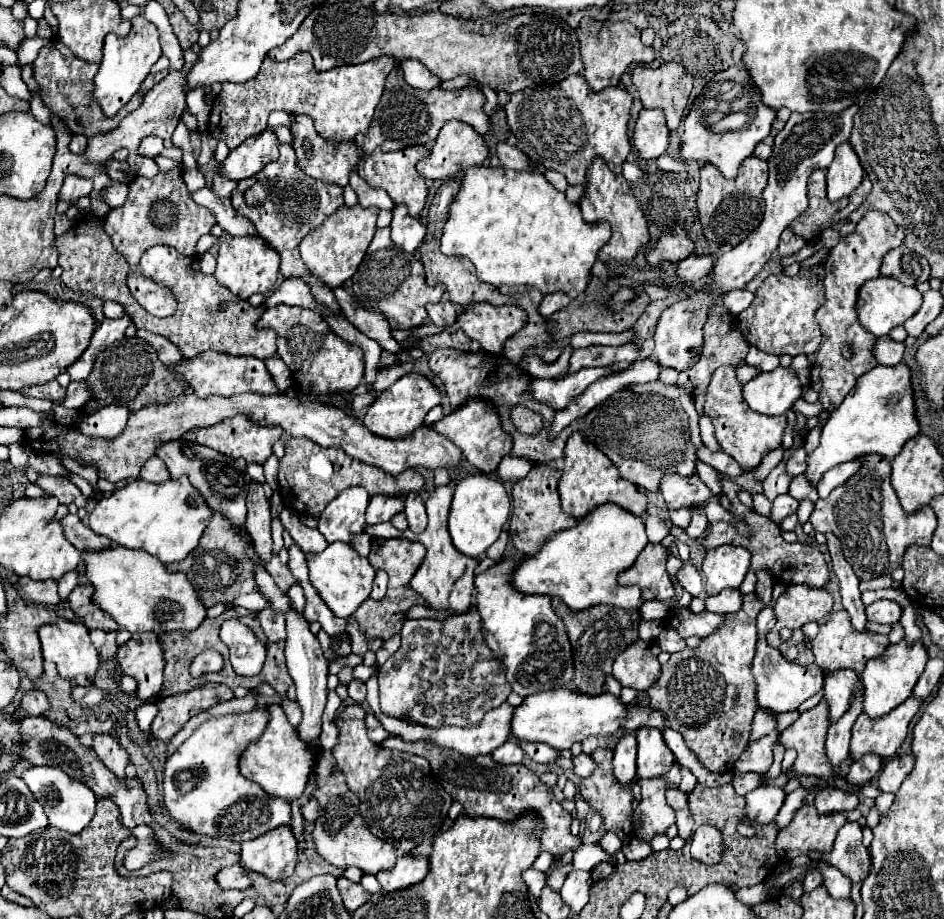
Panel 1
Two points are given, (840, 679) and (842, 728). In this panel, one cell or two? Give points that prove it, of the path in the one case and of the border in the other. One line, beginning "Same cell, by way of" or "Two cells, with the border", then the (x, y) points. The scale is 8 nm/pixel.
Two cells, with the border (830, 725), (839, 722), (842, 715), (851, 708), (852, 699), (855, 697), (860, 683)

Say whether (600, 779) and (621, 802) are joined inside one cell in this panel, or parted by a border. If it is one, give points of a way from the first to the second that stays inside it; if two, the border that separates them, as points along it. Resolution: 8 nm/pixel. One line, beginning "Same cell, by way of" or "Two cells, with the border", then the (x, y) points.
Same cell, by way of (605, 796)

